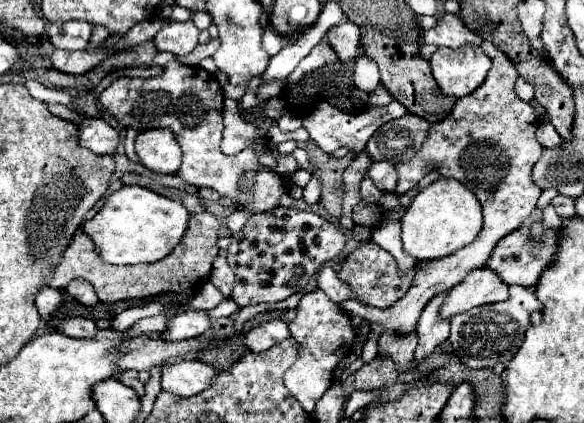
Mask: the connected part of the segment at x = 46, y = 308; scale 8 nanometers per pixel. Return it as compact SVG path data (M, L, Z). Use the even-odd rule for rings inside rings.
M42 287L38 293L36 293L36 309L42 317L48 317L56 305L60 305L60 291L58 289L52 289L52 287Z

